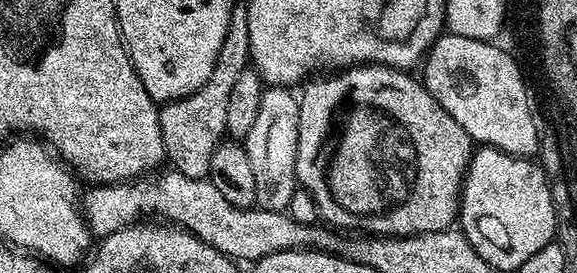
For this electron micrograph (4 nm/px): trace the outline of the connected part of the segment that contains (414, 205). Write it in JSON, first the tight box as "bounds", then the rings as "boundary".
{"bounds":[296,65,474,237],"boundary":[[[357,65],[313,78],[303,84],[304,92],[299,92],[298,95],[300,112],[298,113],[296,181],[303,190],[309,191],[314,197],[319,218],[329,228],[339,229],[344,233],[357,231],[365,235],[399,237],[446,231],[457,222],[460,213],[460,191],[464,188],[464,174],[468,172],[468,162],[472,160],[474,140],[468,136],[466,129],[462,129],[462,125],[458,125],[458,121],[454,121],[454,117],[450,117],[450,113],[446,113],[446,109],[442,109],[442,105],[438,105],[438,101],[434,101],[434,97],[426,90],[419,78],[411,79],[408,75],[411,74],[399,67]]]}

